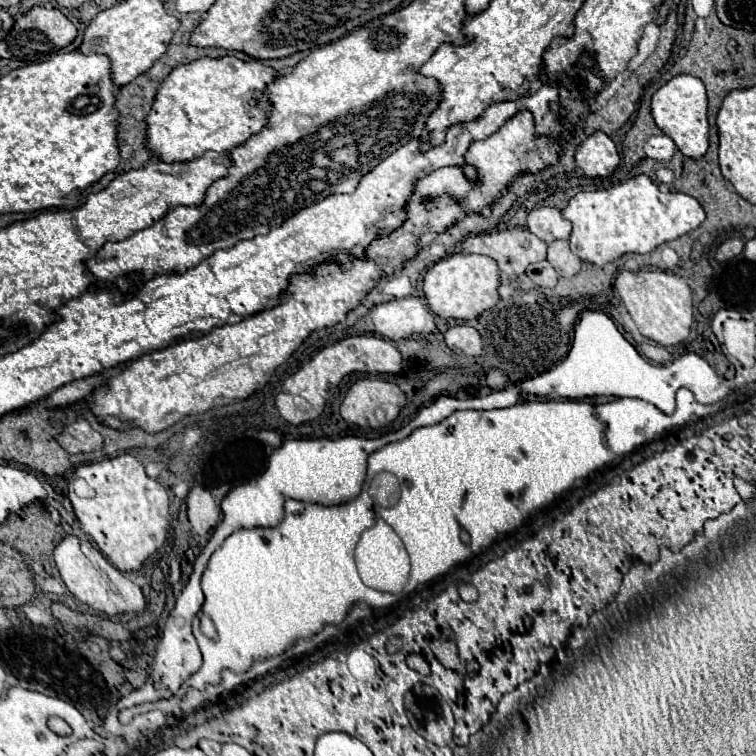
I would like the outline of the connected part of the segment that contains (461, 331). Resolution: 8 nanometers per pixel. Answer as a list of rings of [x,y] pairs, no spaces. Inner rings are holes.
[[[464,324],[452,326],[452,328],[446,330],[444,340],[446,340],[446,344],[448,344],[452,350],[464,352],[466,356],[480,356],[482,350],[484,350],[482,338],[480,338],[478,330],[472,328],[472,326],[464,326]]]

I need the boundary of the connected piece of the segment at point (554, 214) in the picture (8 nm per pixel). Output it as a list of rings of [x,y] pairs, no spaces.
[[[534,208],[528,214],[526,226],[532,234],[536,234],[540,240],[550,244],[552,240],[568,240],[572,232],[572,224],[562,218],[558,208]]]

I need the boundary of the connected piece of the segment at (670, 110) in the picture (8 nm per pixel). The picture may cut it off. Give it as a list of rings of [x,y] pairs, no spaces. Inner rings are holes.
[[[690,74],[674,76],[652,96],[652,118],[656,126],[674,140],[676,148],[688,158],[700,158],[708,150],[708,120],[706,120],[706,90],[702,80]]]

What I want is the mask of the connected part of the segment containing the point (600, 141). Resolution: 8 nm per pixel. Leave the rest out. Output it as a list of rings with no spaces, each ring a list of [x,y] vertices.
[[[594,132],[578,146],[576,164],[590,178],[604,178],[616,170],[616,166],[620,164],[620,156],[616,144],[604,132]]]

